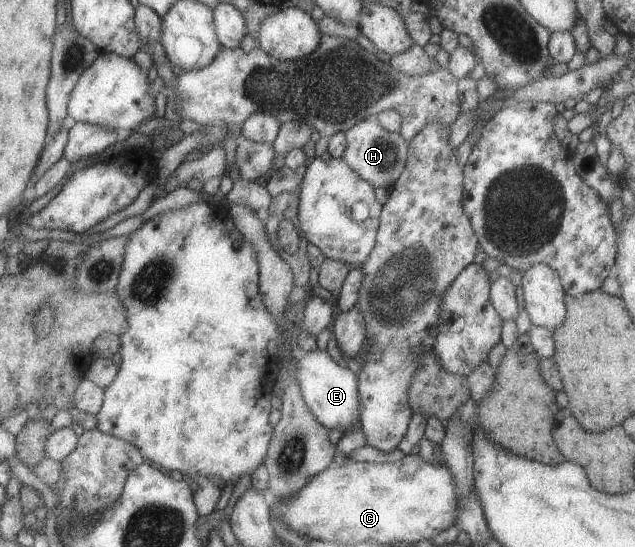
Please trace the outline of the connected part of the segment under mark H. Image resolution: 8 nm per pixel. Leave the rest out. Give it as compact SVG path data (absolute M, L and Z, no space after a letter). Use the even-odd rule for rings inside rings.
M377 116L362 120L362 123L347 131L347 143L348 147L343 160L374 187L388 189L399 179L407 161L407 141L404 141L399 133L384 129Z

